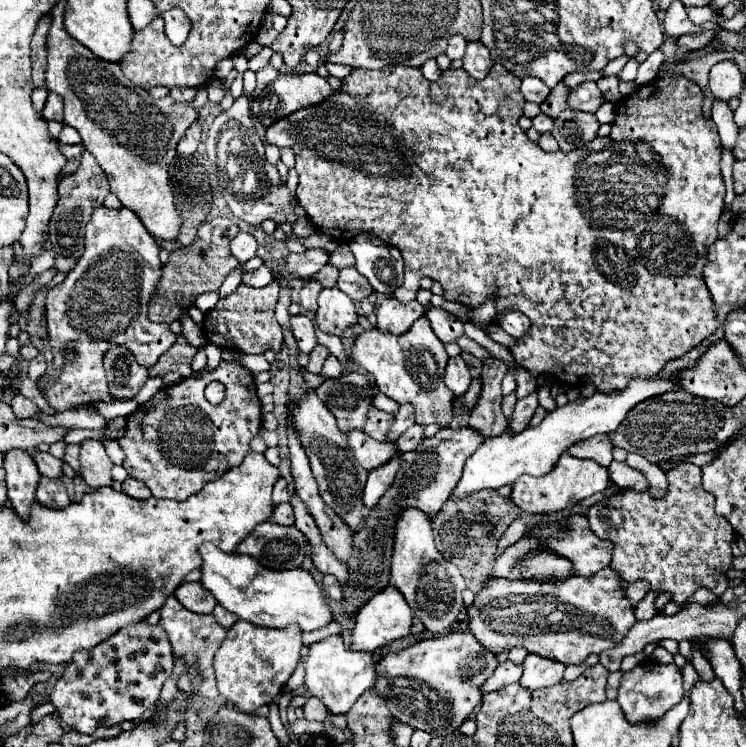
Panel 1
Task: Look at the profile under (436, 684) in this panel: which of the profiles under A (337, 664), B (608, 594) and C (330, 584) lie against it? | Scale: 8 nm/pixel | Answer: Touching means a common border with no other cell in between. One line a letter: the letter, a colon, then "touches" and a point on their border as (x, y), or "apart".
A: touches (375, 675)
B: touches (482, 644)
C: apart

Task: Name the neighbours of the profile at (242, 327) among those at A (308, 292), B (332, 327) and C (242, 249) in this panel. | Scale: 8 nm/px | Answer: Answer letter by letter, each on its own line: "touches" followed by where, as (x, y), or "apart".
A: apart
B: apart
C: apart

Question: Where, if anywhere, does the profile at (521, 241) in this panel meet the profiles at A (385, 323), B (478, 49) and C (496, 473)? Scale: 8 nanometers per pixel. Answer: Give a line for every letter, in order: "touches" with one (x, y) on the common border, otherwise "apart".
A: touches (402, 302)
B: touches (473, 76)
C: touches (627, 384)

